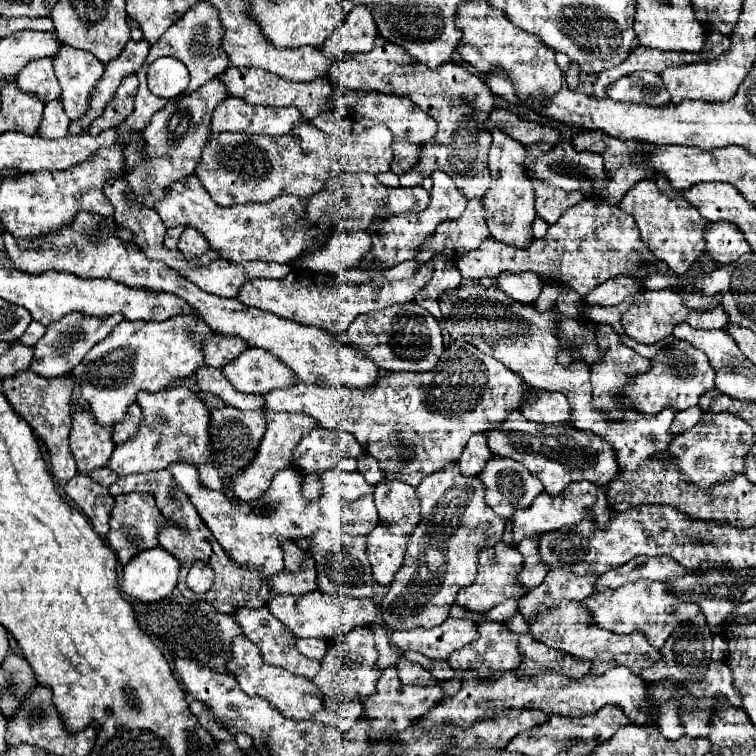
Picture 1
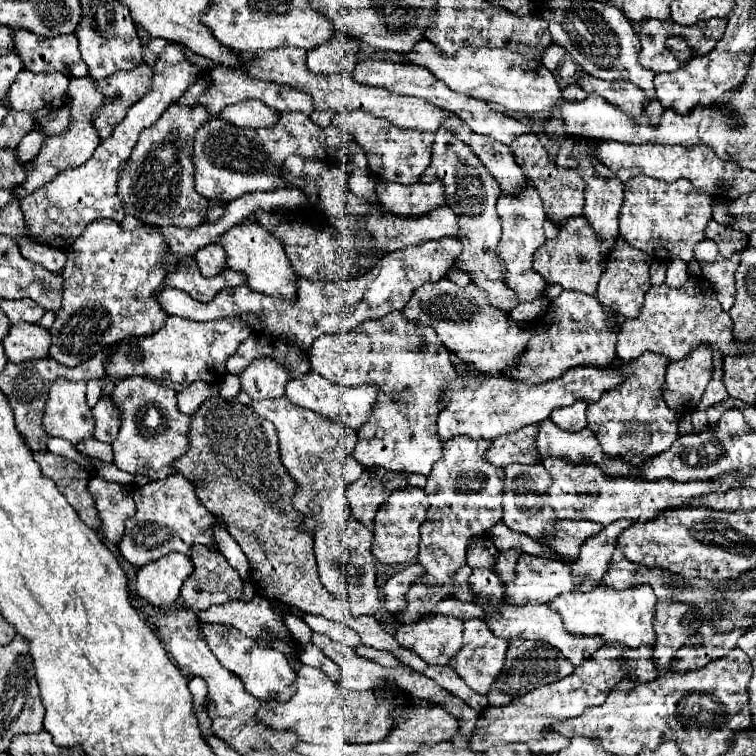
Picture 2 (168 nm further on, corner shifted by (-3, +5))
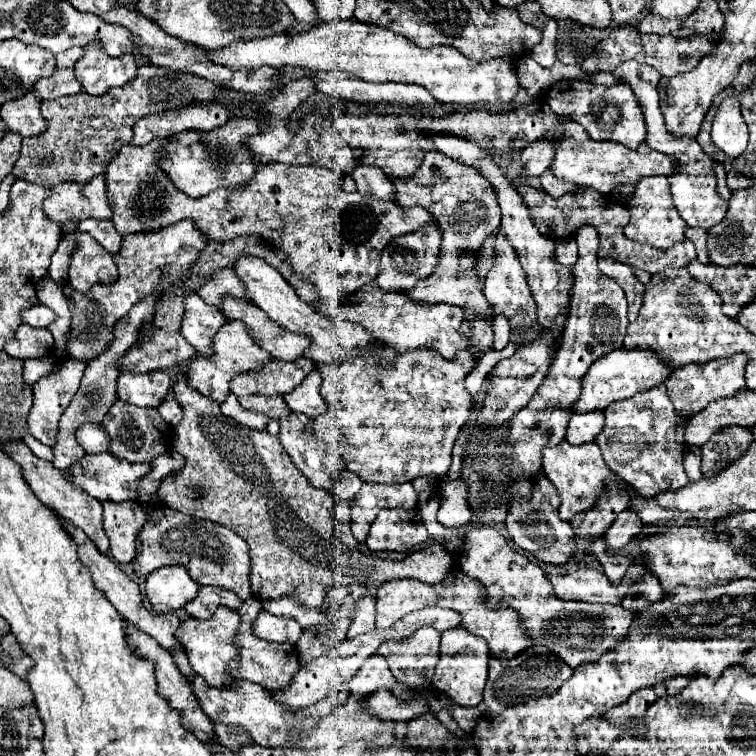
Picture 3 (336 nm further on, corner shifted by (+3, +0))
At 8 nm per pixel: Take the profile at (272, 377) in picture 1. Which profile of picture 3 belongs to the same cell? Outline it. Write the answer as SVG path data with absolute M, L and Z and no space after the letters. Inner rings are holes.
M250 395L250 397L238 397L238 403L240 403L244 409L248 409L248 411L264 413L264 415L268 415L270 419L276 419L276 421L286 419L286 417L292 413L280 395L274 395L274 397L268 397L268 399L264 399L264 397L254 397L254 395Z

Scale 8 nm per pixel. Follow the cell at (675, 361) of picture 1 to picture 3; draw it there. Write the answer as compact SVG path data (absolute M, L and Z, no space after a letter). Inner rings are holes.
M738 353L728 359L714 359L708 363L690 363L686 367L680 367L666 381L668 397L672 399L678 413L682 413L684 417L692 417L698 411L702 411L708 403L712 403L720 397L732 397L732 395L744 391L746 389L744 373L746 373L748 361L750 361L750 357L746 353Z

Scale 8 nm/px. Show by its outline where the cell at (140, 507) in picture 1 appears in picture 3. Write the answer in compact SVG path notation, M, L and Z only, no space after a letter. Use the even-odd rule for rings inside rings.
M160 505L152 511L150 521L144 525L142 533L142 549L136 561L132 563L134 573L148 575L164 565L184 565L188 567L192 579L196 579L200 585L218 585L224 589L232 589L242 599L250 599L250 547L248 543L230 531L228 527L222 527L212 521L196 521L192 517L180 515L180 511L172 511L170 507Z

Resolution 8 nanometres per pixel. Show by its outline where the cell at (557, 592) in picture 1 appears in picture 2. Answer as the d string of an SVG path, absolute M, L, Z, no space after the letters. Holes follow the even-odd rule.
M616 520L614 524L606 526L602 534L590 536L582 544L578 558L570 564L574 590L582 590L584 582L602 584L602 576L606 574L608 562L614 552L614 538L618 538L618 534L630 524L632 524L630 520Z

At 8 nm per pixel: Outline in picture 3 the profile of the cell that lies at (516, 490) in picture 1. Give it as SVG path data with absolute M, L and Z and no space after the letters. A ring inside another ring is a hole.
M542 477L536 483L536 491L532 493L532 503L516 503L516 507L508 511L506 529L512 541L518 547L522 547L526 553L534 555L542 563L562 567L574 559L576 543L574 543L574 529L568 521L562 521L558 517L558 507L560 507L560 497L556 493L556 487L552 487L552 483L548 483L548 479Z

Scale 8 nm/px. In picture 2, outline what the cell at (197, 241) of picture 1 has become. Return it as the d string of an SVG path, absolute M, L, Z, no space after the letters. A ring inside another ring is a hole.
M208 244L204 248L200 248L194 254L198 268L202 272L202 276L214 276L218 274L218 270L222 270L226 266L226 254L222 250L222 246L218 244Z

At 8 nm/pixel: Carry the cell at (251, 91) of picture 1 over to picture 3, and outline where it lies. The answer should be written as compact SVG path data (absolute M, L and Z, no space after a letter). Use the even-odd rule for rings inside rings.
M192 103L184 109L170 109L162 111L160 115L148 115L136 121L130 145L144 147L158 137L172 137L182 131L210 131L224 125L228 117L230 111L222 103L212 103L212 107Z

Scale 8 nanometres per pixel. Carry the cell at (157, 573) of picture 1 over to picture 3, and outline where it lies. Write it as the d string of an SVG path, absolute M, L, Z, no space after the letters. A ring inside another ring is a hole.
M166 565L152 571L146 579L146 597L158 613L172 613L182 609L198 595L200 585L188 575L182 565Z

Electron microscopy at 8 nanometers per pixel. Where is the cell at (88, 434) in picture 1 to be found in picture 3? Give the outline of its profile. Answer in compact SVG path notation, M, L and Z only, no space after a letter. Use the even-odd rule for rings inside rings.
M60 359L60 361L56 361L56 365L54 365L54 369L52 369L50 375L46 375L40 381L34 383L34 387L32 387L34 405L32 405L30 415L28 415L28 429L30 429L30 433L40 443L52 447L54 437L56 437L56 423L60 421L60 415L64 413L64 409L70 405L74 393L78 391L82 375L84 375L84 369L86 369L86 363L82 363L82 361Z

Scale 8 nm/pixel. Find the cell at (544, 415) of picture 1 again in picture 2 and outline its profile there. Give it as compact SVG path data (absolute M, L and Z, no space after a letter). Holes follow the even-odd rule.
M576 400L572 406L564 406L564 408L556 408L550 414L550 420L562 428L562 430L582 430L586 426L586 402L584 400Z

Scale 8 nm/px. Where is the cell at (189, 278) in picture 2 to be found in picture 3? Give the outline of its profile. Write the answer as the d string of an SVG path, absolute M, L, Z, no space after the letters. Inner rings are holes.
M196 293L186 295L186 315L180 333L186 337L190 345L196 347L196 351L202 357L212 355L212 339L218 333L218 329L226 323L226 317L212 305L206 305Z

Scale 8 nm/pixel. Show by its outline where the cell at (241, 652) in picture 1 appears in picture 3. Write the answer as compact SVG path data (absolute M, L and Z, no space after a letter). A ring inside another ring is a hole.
M220 609L208 621L188 617L186 621L180 623L178 631L174 633L176 639L180 641L180 645L184 647L184 653L188 655L192 669L212 687L224 687L224 685L234 683L234 679L228 675L228 663L230 663L230 659L238 659L238 651L234 651L234 647L232 647L232 637L236 633L234 623L238 623L238 621L240 621L240 615L236 611Z

